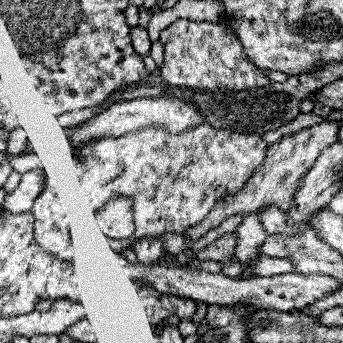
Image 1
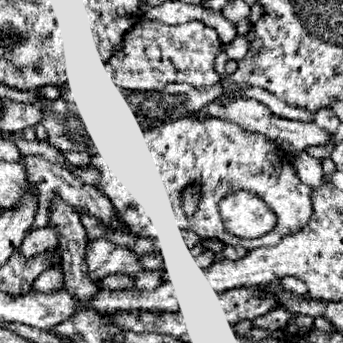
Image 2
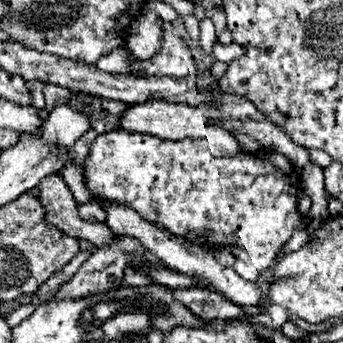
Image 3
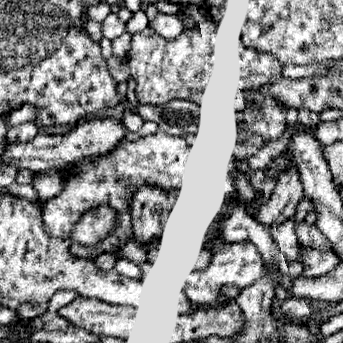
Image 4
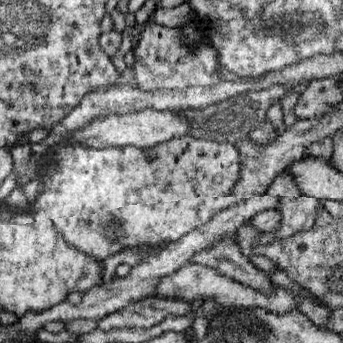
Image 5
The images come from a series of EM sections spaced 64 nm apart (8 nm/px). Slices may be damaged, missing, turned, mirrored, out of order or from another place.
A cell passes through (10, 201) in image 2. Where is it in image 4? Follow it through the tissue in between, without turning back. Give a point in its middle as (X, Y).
(341, 156)

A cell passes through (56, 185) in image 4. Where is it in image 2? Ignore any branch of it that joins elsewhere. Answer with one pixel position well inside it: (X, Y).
(308, 171)

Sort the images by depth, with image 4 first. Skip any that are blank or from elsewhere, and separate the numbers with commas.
4, 2, 1, 5, 3

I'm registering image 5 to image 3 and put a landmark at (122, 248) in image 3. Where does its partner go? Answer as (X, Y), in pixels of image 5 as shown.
(226, 257)

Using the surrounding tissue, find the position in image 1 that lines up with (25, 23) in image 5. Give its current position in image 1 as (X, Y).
(43, 19)

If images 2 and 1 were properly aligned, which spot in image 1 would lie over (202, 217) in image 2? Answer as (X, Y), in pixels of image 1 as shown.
(153, 215)

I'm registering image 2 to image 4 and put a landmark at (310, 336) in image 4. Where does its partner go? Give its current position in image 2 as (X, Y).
(21, 337)

